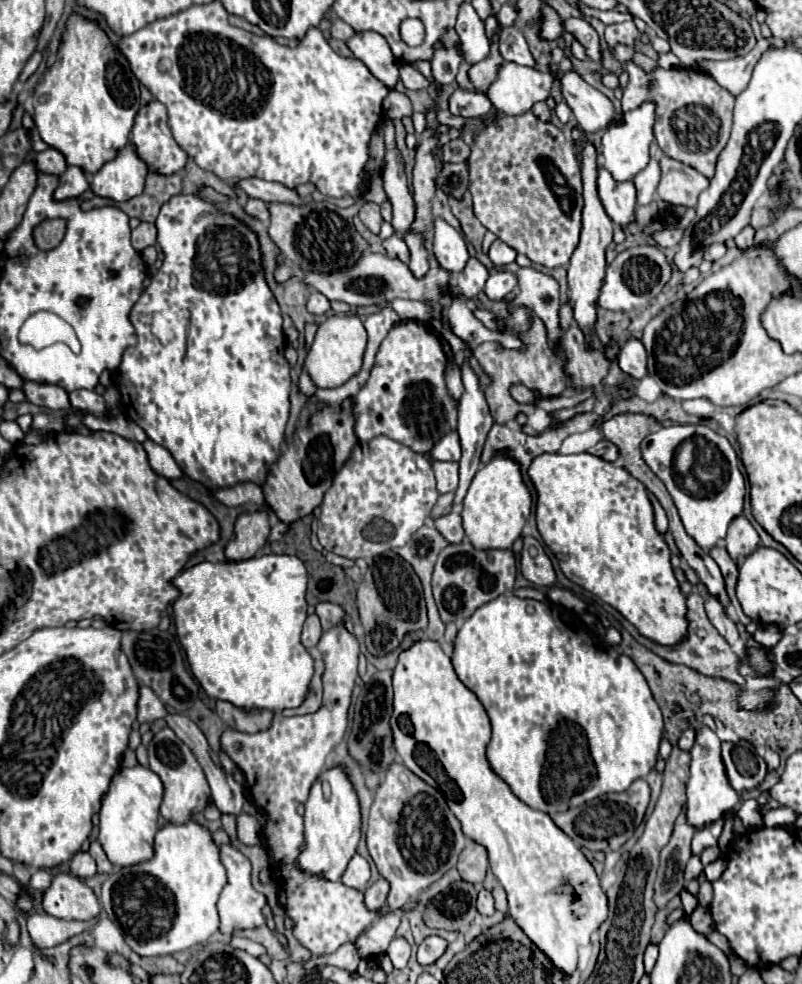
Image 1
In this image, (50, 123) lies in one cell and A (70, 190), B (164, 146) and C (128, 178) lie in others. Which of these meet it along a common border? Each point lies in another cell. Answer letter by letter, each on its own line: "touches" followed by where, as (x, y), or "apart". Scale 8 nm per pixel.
A: touches (80, 168)
B: touches (133, 124)
C: touches (109, 161)

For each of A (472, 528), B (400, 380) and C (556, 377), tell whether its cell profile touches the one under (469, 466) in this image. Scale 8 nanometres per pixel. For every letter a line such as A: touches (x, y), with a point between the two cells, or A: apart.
A: touches (469, 484)
B: touches (457, 414)
C: touches (488, 406)

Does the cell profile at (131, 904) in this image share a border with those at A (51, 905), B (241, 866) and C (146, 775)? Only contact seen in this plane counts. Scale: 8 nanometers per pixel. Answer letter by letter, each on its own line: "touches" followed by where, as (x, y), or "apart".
A: touches (99, 903)
B: touches (222, 889)
C: touches (146, 859)

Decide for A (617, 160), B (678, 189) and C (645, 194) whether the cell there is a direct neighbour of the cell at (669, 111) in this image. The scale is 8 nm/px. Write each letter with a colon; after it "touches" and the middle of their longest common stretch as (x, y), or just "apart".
A: touches (654, 115)
B: touches (685, 163)
C: touches (657, 145)

